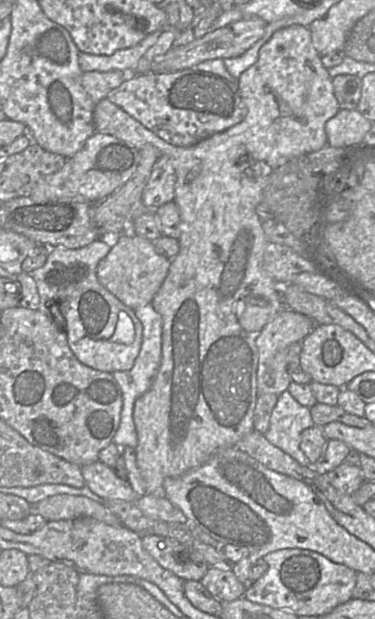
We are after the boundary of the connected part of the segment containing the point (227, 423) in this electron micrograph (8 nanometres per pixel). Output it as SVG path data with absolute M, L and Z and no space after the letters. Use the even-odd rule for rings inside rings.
M299 24L283 27L272 34L270 39L260 48L257 61L241 73L238 78L238 87L241 98L247 107L247 115L244 120L226 131L211 135L190 147L179 147L165 142L107 98L100 100L100 102L95 104L94 108L93 121L97 133L117 137L133 145L139 151L146 145L154 146L162 155L167 155L171 159L176 173L174 202L177 204L180 213L180 237L178 238L180 249L178 254L171 259L168 274L151 302L152 307L161 315L163 320L161 363L152 386L146 393L137 398L133 408L133 420L138 437L138 444L135 448L136 461L145 481L147 494L162 494L166 478L180 477L201 466L212 455L220 450L233 447L245 435L254 430L253 417L258 397L258 349L256 347L256 339L260 332L248 332L242 328L238 321L239 310L245 312L249 306L254 306L255 304L250 300L264 300L269 310L270 321L272 321L285 307L279 285L264 268L264 252L269 242L262 228L262 220L256 213L256 207L263 201L264 188L271 173L277 167L299 155L318 151L327 144L325 124L340 110L333 92L332 78L328 73L328 69L322 64L321 55L312 44L311 32L308 27Z

